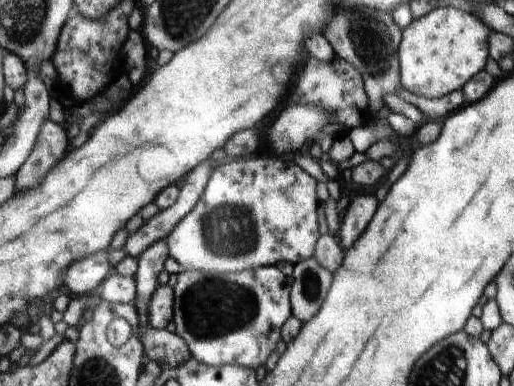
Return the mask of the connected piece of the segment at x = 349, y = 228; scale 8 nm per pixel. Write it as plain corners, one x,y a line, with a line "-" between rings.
364,193
356,195
350,201
350,205
348,205
348,209
342,217
342,225
338,229
338,237
340,237
338,243
340,243
342,249
348,249
356,241
356,237
366,229
374,209
376,209
374,197
364,195

